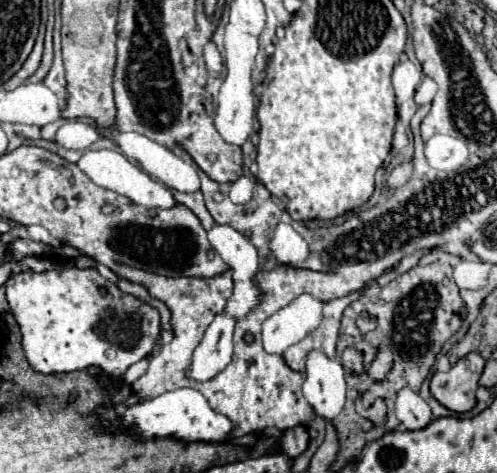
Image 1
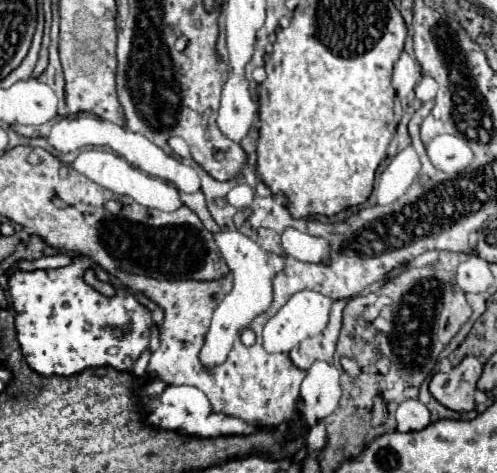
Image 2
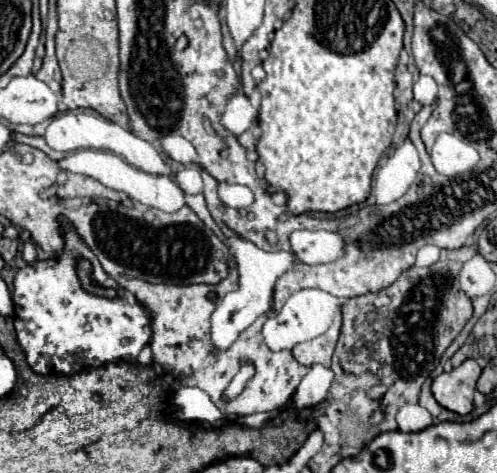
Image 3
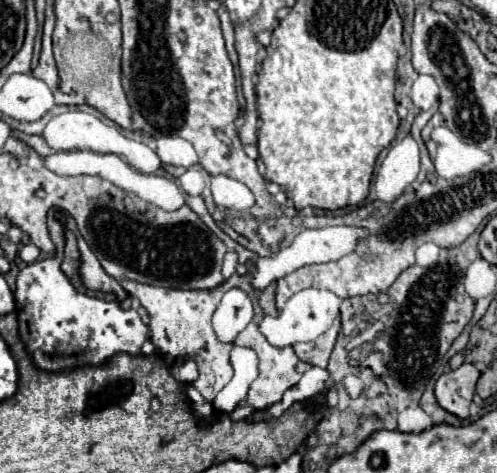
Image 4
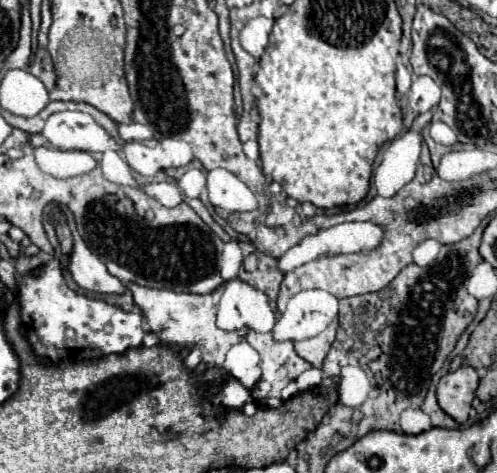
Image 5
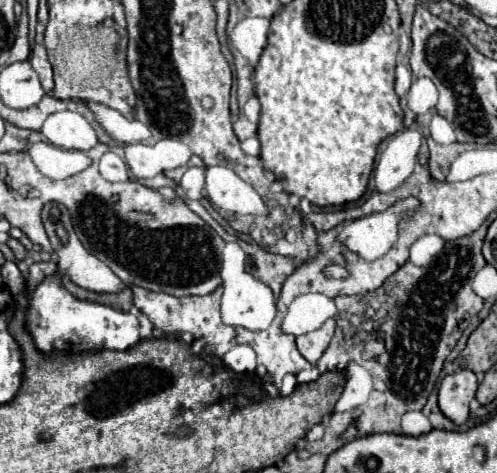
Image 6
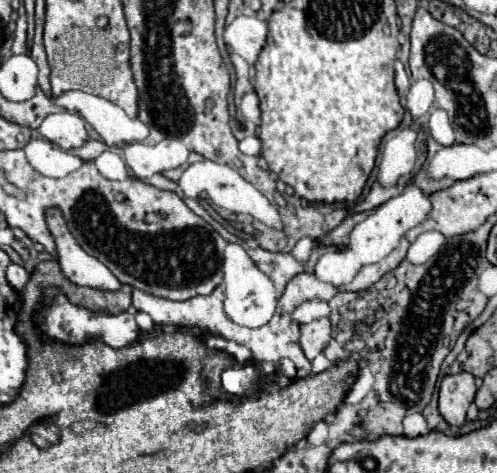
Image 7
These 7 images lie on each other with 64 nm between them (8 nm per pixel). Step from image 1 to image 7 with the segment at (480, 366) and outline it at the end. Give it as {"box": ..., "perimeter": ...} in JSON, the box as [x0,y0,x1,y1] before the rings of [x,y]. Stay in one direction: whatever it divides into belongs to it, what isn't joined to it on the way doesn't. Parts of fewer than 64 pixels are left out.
{"box":[440,372,476,428],"perimeter":[[[460,372],[454,376],[444,376],[440,382],[440,414],[450,424],[460,428],[466,422],[466,410],[476,396],[474,376],[470,372]]]}

